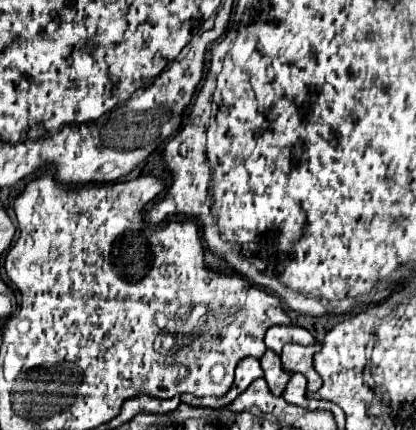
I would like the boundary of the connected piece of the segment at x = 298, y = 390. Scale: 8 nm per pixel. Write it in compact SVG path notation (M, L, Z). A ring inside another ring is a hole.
M292 375L286 389L284 389L284 395L282 395L288 403L292 405L298 405L298 407L310 407L310 399L306 399L306 381L304 381L304 375Z

